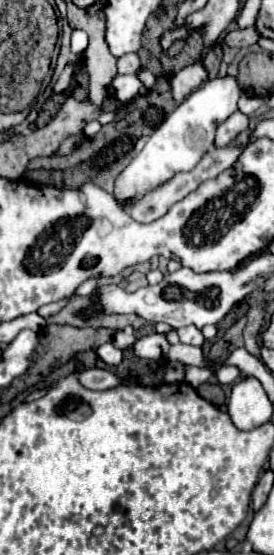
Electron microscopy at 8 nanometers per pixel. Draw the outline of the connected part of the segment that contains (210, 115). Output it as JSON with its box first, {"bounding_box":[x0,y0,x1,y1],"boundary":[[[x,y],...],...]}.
{"bounding_box":[116,78,242,200],"boundary":[[[236,78],[206,80],[202,88],[194,90],[148,138],[142,152],[128,164],[128,168],[116,178],[116,200],[138,198],[148,190],[170,180],[176,172],[186,172],[198,164],[198,160],[214,146],[216,128],[236,112],[236,102],[242,90]]]}

